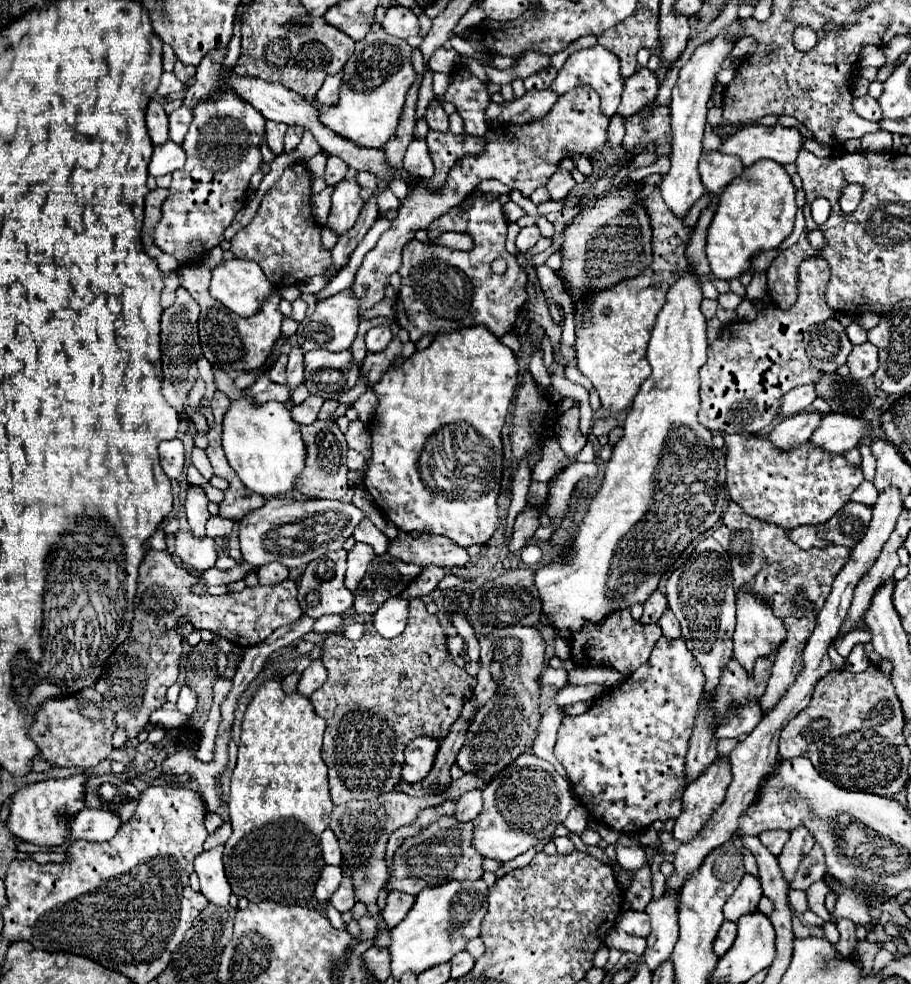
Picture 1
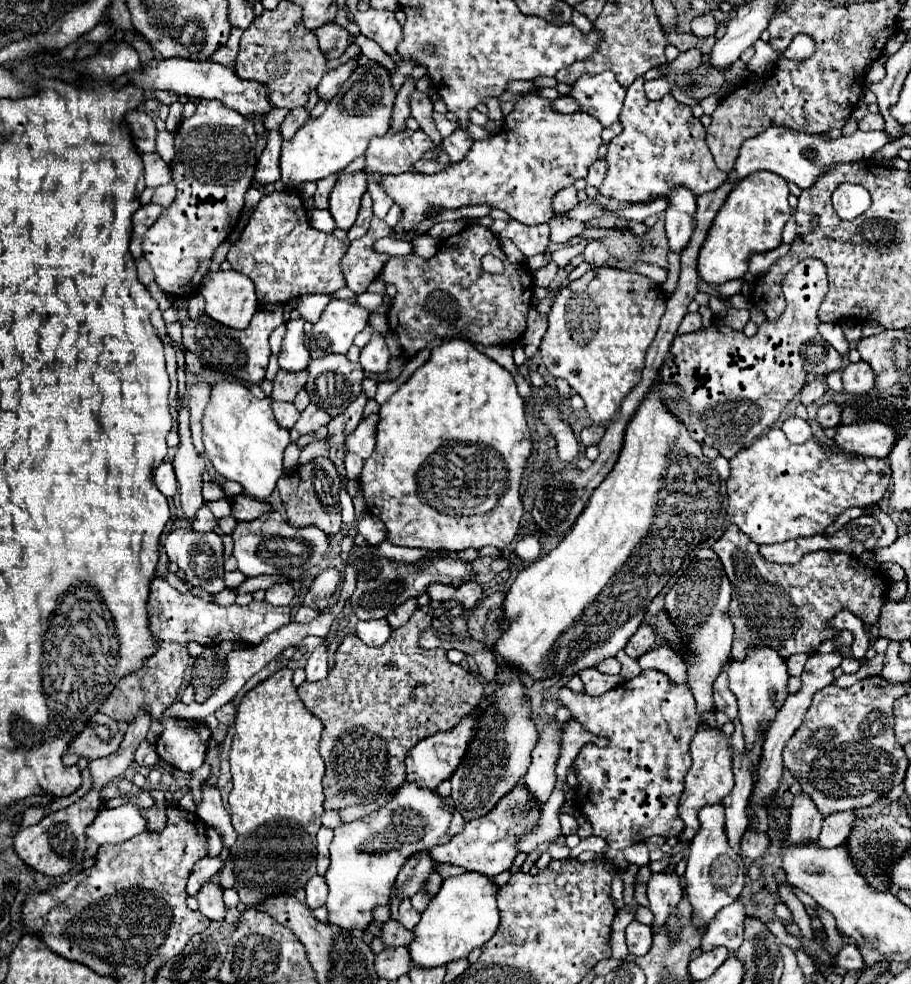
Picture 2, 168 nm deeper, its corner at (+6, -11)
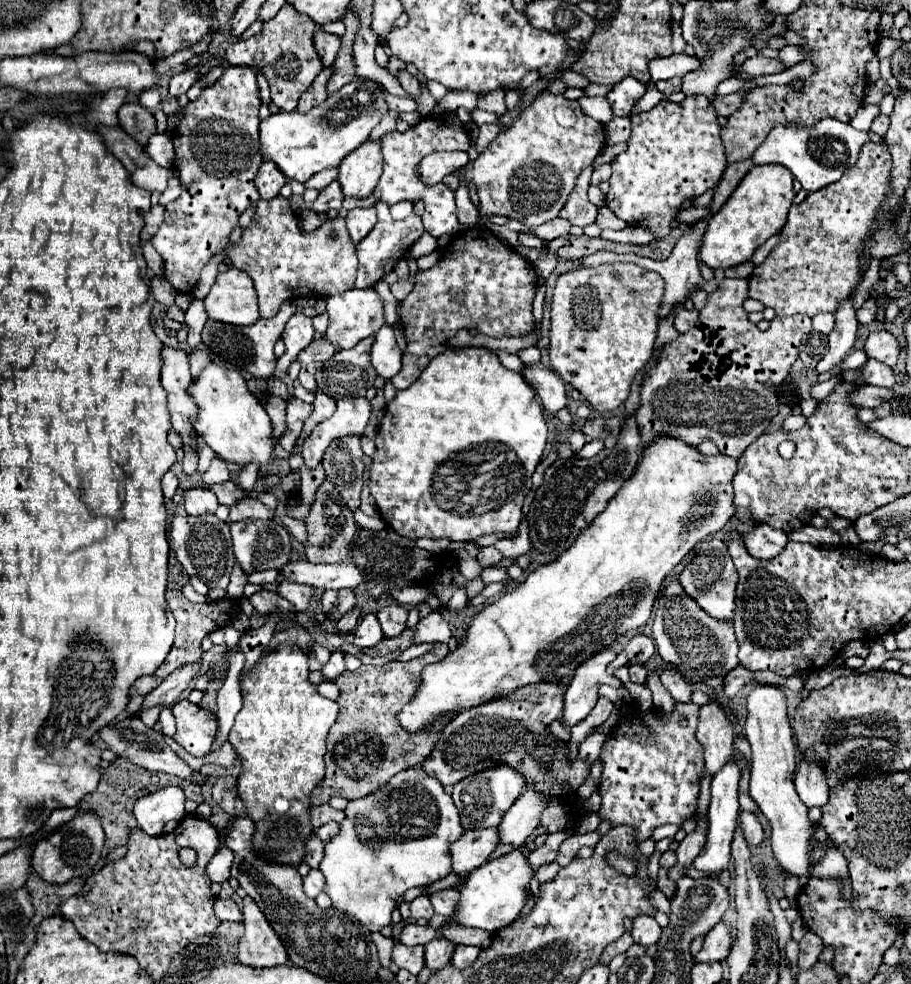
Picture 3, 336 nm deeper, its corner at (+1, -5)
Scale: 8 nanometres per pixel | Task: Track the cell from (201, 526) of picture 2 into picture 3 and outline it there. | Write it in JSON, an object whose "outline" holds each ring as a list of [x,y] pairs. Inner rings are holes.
{"outline":[[[190,488],[184,494],[184,506],[186,506],[186,512],[190,516],[214,514],[216,508],[218,508],[218,500],[206,488]]]}

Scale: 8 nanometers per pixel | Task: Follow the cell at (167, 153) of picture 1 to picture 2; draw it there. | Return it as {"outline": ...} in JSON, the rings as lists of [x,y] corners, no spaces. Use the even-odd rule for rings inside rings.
{"outline":[[[141,154],[141,160],[145,164],[145,180],[149,188],[171,182],[171,168],[157,154]]]}

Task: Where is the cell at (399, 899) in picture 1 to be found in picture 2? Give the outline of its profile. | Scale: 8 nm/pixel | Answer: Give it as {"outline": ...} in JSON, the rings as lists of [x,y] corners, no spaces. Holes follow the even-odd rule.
{"outline":[[[405,898],[405,900],[399,904],[399,922],[401,922],[405,928],[413,930],[413,926],[415,926],[419,920],[421,920],[421,914],[419,914],[417,910],[413,910],[411,900]]]}

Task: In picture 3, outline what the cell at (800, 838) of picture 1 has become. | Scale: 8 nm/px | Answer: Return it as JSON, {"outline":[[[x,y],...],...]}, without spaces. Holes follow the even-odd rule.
{"outline":[[[800,762],[800,770],[794,778],[794,784],[800,800],[808,808],[824,806],[828,802],[826,776],[822,772],[822,766],[818,766],[818,762]]]}

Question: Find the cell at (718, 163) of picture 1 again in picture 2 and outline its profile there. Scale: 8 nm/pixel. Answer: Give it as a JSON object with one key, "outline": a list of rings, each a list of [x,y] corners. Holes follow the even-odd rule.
{"outline":[[[637,78],[627,88],[627,96],[623,102],[623,110],[619,114],[619,122],[623,124],[623,132],[617,138],[613,138],[611,144],[607,146],[607,156],[605,156],[607,174],[605,174],[603,184],[599,186],[599,192],[605,198],[617,200],[617,202],[629,202],[629,204],[647,204],[657,198],[667,198],[671,190],[677,186],[685,186],[695,196],[699,196],[699,194],[717,190],[727,180],[727,174],[715,166],[713,154],[709,152],[705,144],[705,126],[693,116],[691,106],[679,104],[671,94],[661,98],[659,102],[651,102],[647,100],[643,92],[643,80]]]}

